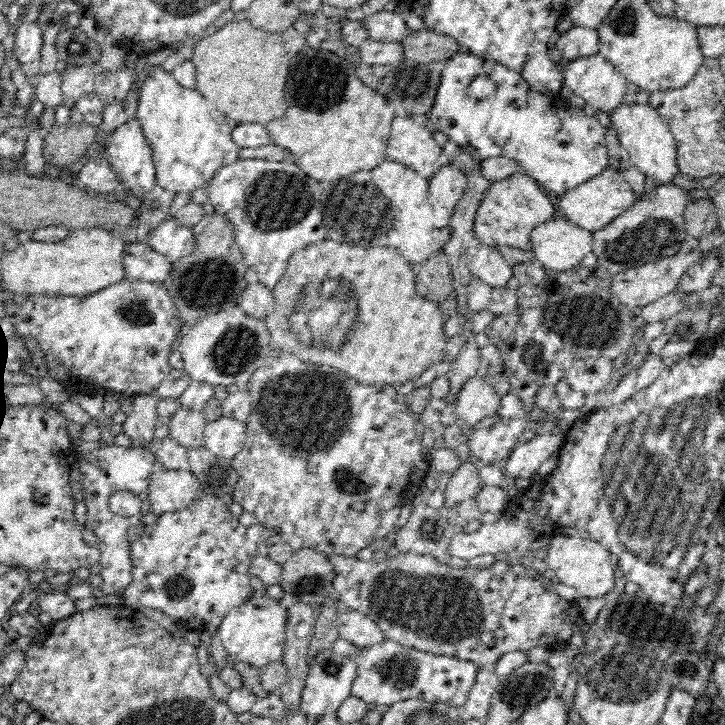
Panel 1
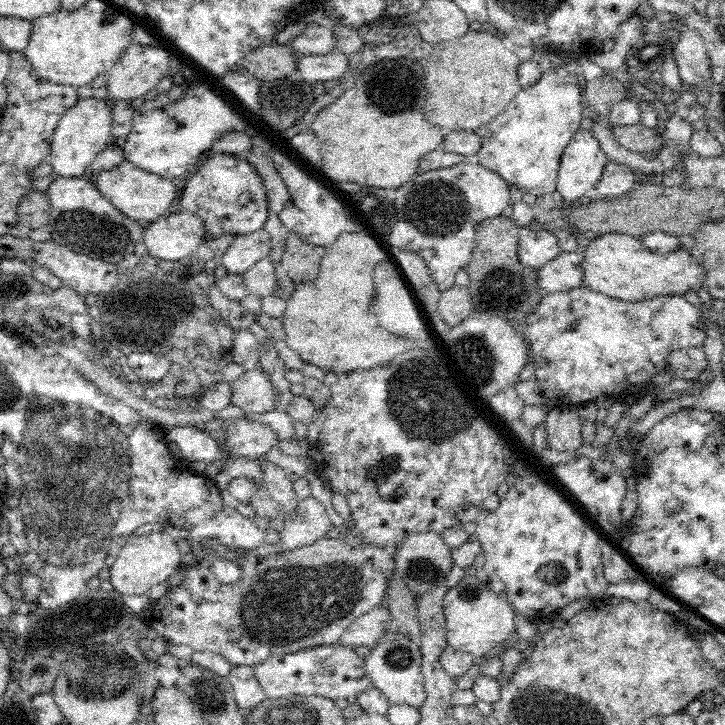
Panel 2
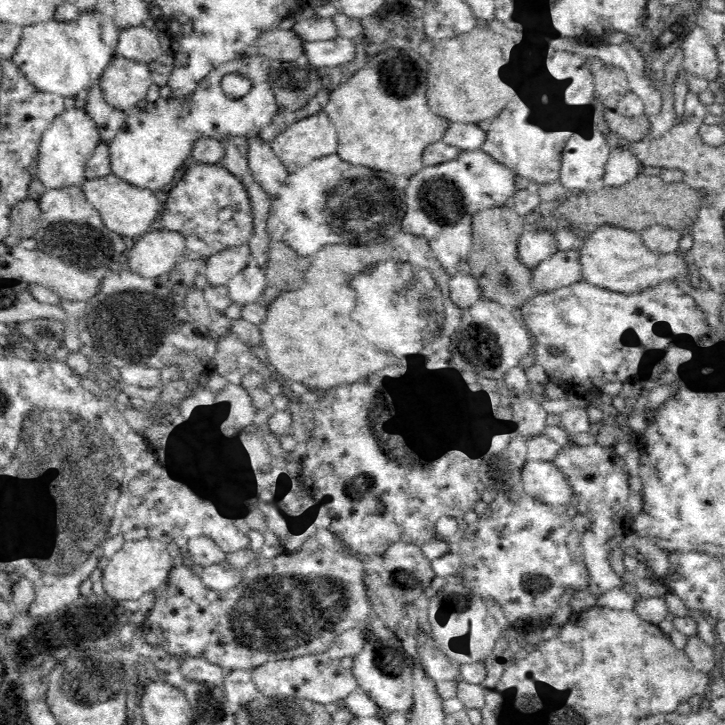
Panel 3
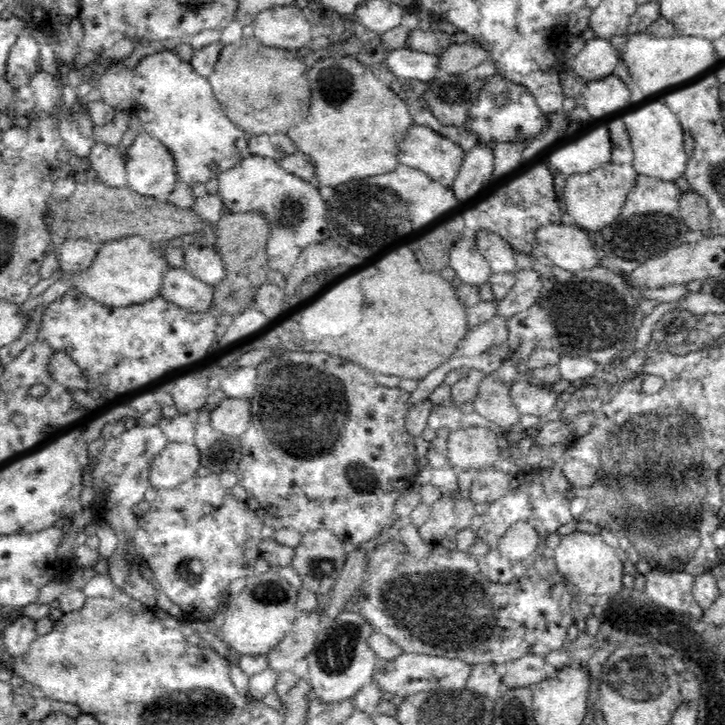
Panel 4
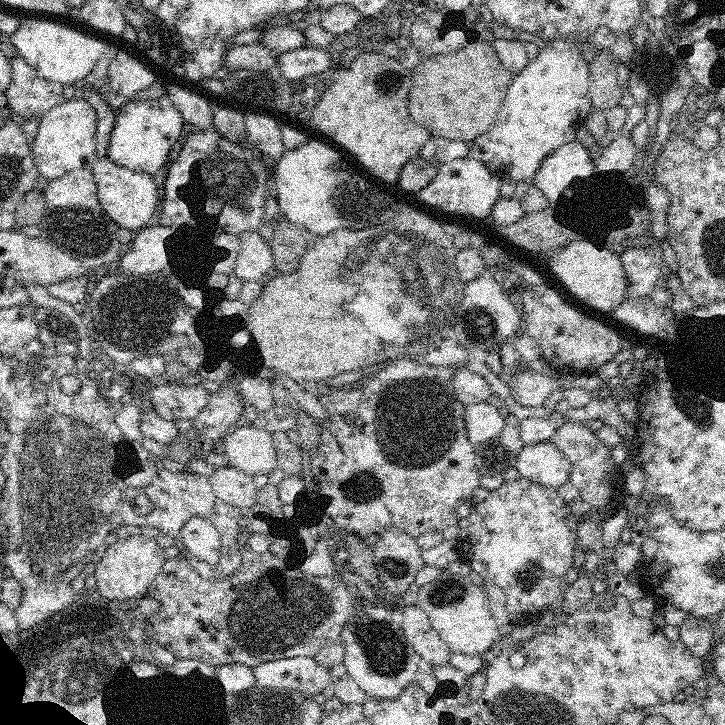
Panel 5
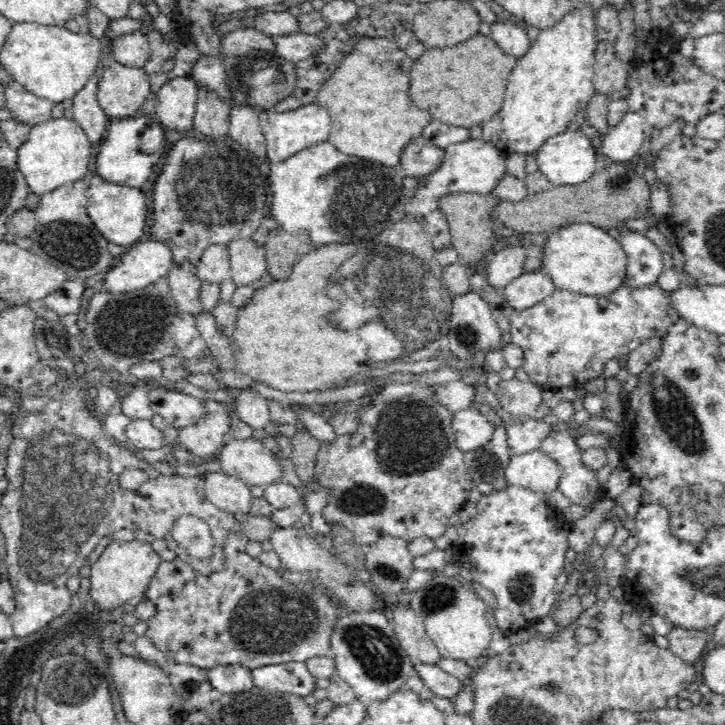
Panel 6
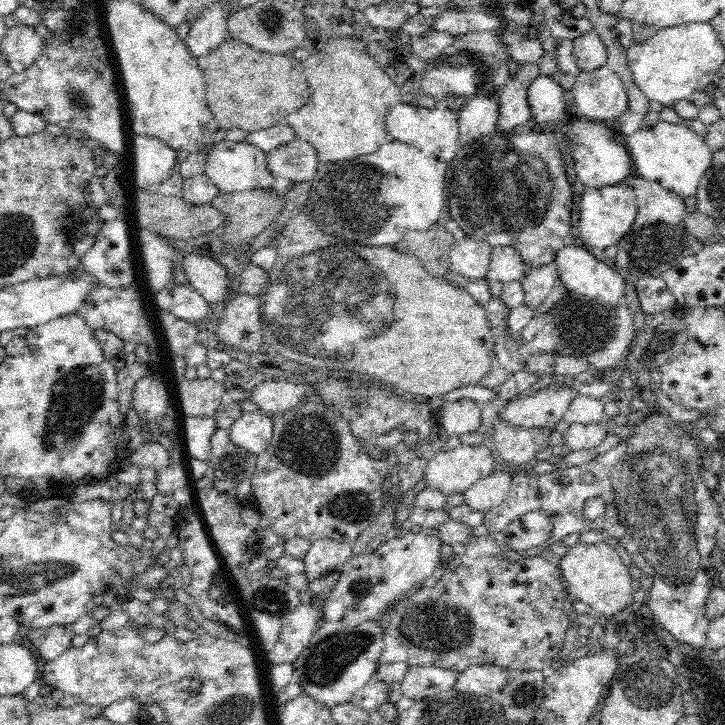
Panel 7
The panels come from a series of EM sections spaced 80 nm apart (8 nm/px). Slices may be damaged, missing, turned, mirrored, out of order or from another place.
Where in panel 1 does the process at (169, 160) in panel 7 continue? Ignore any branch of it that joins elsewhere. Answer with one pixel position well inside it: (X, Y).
(132, 157)

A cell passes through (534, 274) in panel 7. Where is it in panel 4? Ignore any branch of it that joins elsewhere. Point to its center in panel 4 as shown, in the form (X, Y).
(525, 292)

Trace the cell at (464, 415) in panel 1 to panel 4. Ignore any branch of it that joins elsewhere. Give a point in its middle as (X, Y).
(490, 401)

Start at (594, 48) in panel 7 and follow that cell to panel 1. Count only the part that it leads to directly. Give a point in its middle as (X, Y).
(575, 43)

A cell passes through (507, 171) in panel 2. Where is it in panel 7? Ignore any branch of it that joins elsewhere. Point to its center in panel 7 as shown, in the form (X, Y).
(155, 83)

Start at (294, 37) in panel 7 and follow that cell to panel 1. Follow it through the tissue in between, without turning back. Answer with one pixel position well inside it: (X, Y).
(274, 11)

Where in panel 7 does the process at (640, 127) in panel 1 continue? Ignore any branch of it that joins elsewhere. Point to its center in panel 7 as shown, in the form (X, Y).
(669, 154)

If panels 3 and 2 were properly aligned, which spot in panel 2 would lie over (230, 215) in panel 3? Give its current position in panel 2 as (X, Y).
(246, 200)

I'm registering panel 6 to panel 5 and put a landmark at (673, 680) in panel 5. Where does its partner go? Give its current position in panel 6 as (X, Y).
(669, 688)

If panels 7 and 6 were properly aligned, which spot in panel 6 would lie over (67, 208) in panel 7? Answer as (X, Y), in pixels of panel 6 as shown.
(674, 212)

